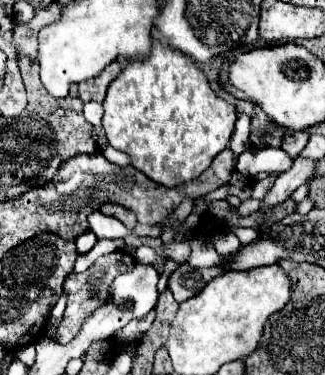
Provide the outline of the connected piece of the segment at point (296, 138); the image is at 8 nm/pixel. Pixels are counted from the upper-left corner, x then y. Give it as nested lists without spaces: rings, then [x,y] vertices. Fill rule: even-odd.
[[[287,132],[287,136],[283,138],[283,150],[291,156],[291,158],[297,158],[299,152],[305,148],[309,140],[309,134],[307,132]]]

